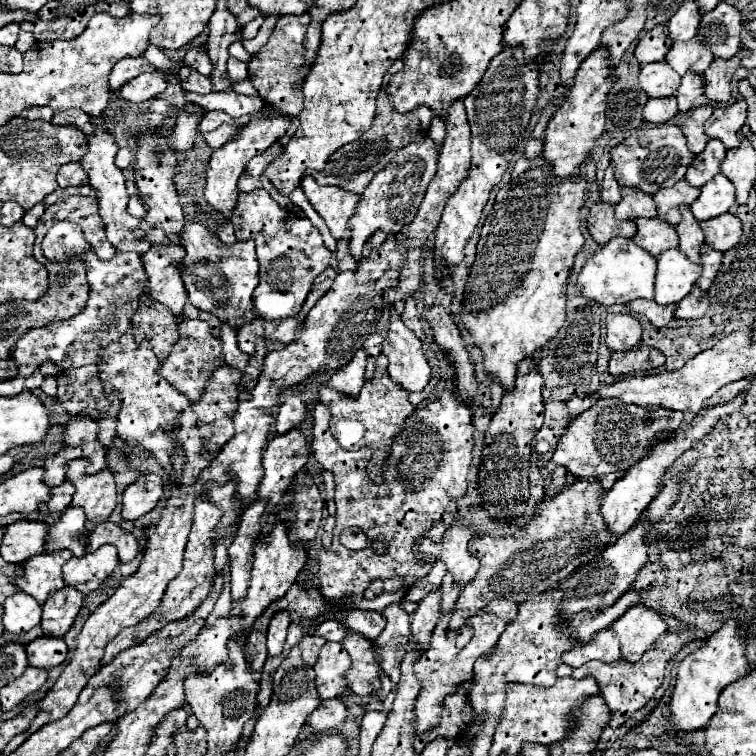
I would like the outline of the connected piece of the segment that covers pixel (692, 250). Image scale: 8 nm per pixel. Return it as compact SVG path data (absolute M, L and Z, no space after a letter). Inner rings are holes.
M680 206L680 214L682 214L682 220L680 220L680 224L676 224L676 232L680 238L678 250L684 252L688 256L688 260L698 262L700 260L700 246L704 242L704 232L698 226L698 220L692 216L688 206Z

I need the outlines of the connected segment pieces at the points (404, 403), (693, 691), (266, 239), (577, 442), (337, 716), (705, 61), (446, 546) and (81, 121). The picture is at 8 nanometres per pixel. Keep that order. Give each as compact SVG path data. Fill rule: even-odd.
M380 354L376 358L374 378L364 380L364 386L358 396L346 396L346 394L330 388L326 382L318 384L318 396L332 412L330 430L340 446L350 451L358 450L362 446L372 448L372 458L368 462L368 474L376 482L382 482L380 468L388 456L388 442L392 440L392 436L396 436L396 432L400 432L404 418L410 416L414 410L414 406L408 402L408 392L390 380L386 366L388 366L388 358L384 354Z
M730 620L718 632L714 632L702 648L694 650L680 662L674 694L670 700L668 726L676 726L680 730L704 728L716 712L716 700L720 690L730 682L746 676L748 672L750 664L744 660L744 640L736 632L736 622Z
M252 190L248 194L240 192L238 202L236 202L236 210L232 212L232 224L234 224L234 232L236 234L252 234L250 238L254 238L256 242L256 256L260 262L260 284L254 290L254 308L252 312L262 316L264 320L282 320L282 318L290 318L296 316L310 292L312 280L324 272L330 264L330 250L326 250L320 232L312 226L312 222L308 218L300 218L294 216L292 212L280 208L266 190Z
M602 398L568 424L552 458L576 478L602 478L608 472L628 470L634 466L652 450L656 434L674 432L682 420L684 414L680 410L644 408L636 404L624 404L622 400Z
M332 698L332 700L324 700L306 720L306 724L310 724L314 730L318 732L326 732L330 728L340 728L346 720L348 714L348 706L340 700L340 698Z
M688 40L688 42L680 42L680 44L672 44L670 52L666 54L666 62L680 74L684 76L688 70L694 70L698 74L702 74L710 62L714 60L712 52L708 52L708 48L704 48L700 42L696 40Z
M452 526L444 532L442 542L436 544L432 550L432 558L444 562L448 572L452 572L454 586L466 586L468 580L472 580L472 574L476 574L476 568L480 566L478 560L468 552L470 540L470 528Z
M68 108L68 110L58 110L52 116L54 124L76 124L84 134L94 134L96 132L96 124L92 122L92 118L80 110L80 108Z

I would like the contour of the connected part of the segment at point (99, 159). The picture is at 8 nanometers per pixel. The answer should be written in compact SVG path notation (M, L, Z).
M98 132L96 136L88 136L88 152L82 160L86 172L88 172L88 178L90 178L90 186L96 190L96 198L98 198L98 204L100 204L100 214L106 222L106 238L108 242L114 244L114 248L118 252L138 252L138 254L144 254L150 244L146 240L138 240L136 234L134 234L134 226L128 228L128 210L126 210L126 204L128 204L128 190L124 186L124 176L122 176L122 170L114 164L114 156L118 152L118 146L116 146L116 140L112 134L108 132Z

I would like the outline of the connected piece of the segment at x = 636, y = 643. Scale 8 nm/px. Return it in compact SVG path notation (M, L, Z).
M632 606L610 628L620 638L622 660L636 662L640 660L642 652L646 652L656 642L656 638L666 632L668 626L654 610Z

